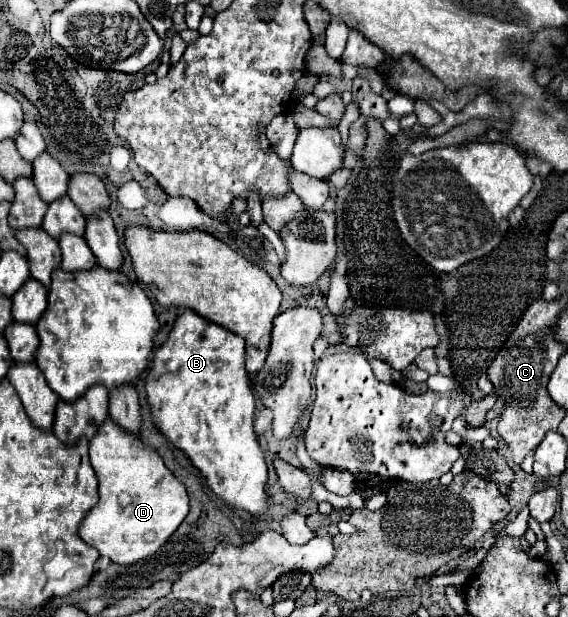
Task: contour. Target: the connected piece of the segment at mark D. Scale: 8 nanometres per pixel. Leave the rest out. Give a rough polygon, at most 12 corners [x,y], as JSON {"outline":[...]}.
{"outline":[[111,417],[79,537],[119,565],[187,517],[185,485]]}

